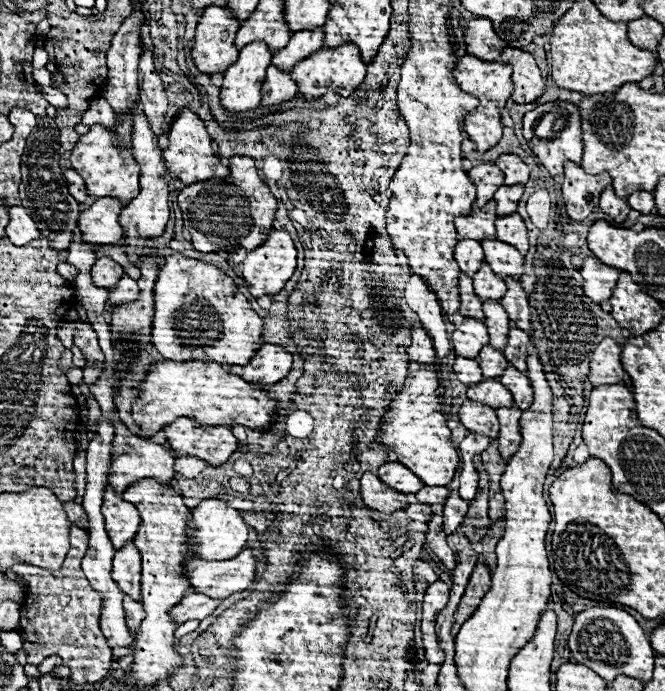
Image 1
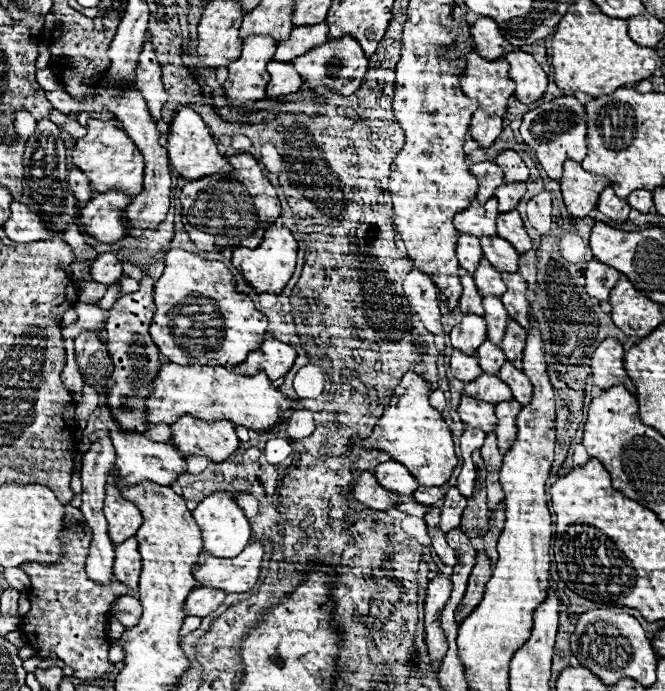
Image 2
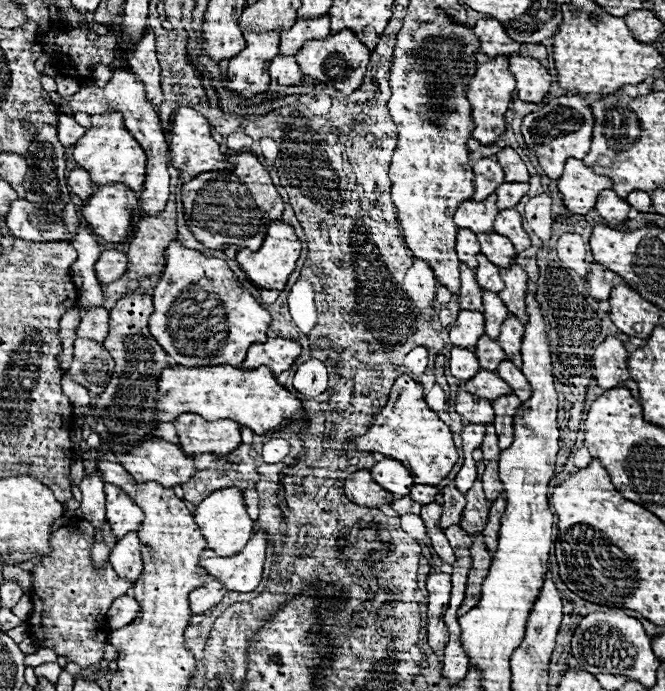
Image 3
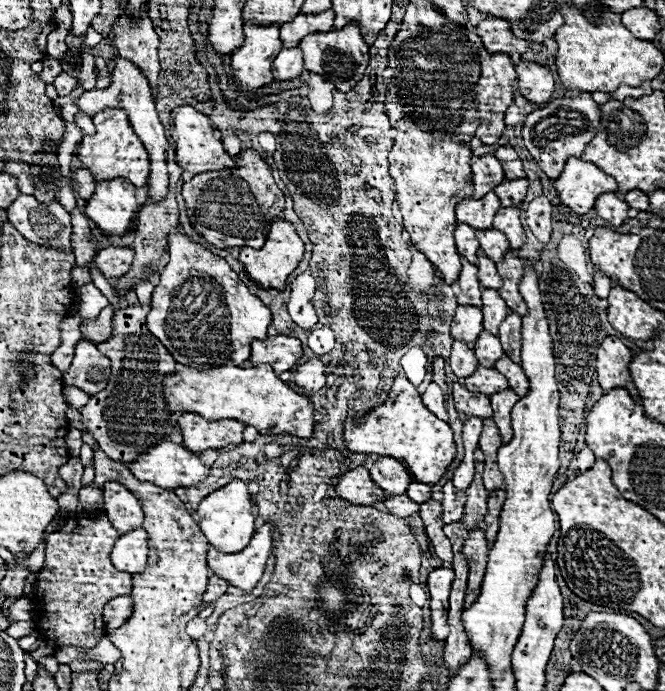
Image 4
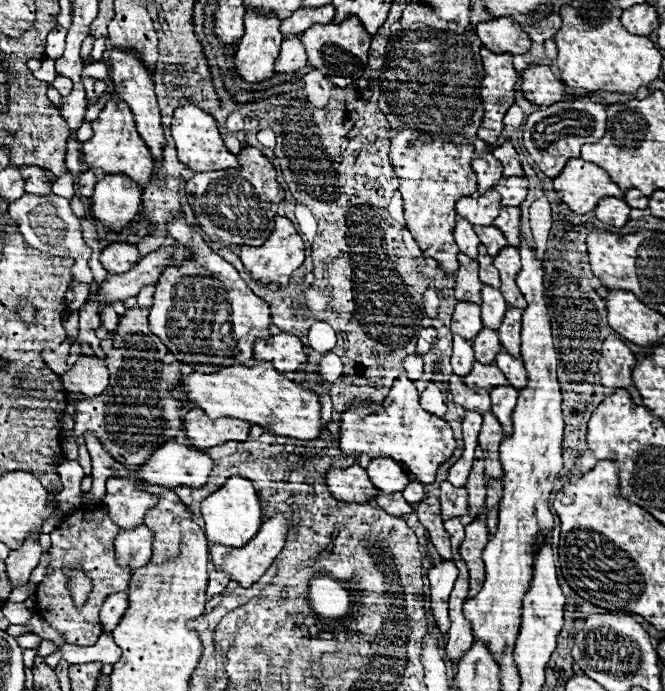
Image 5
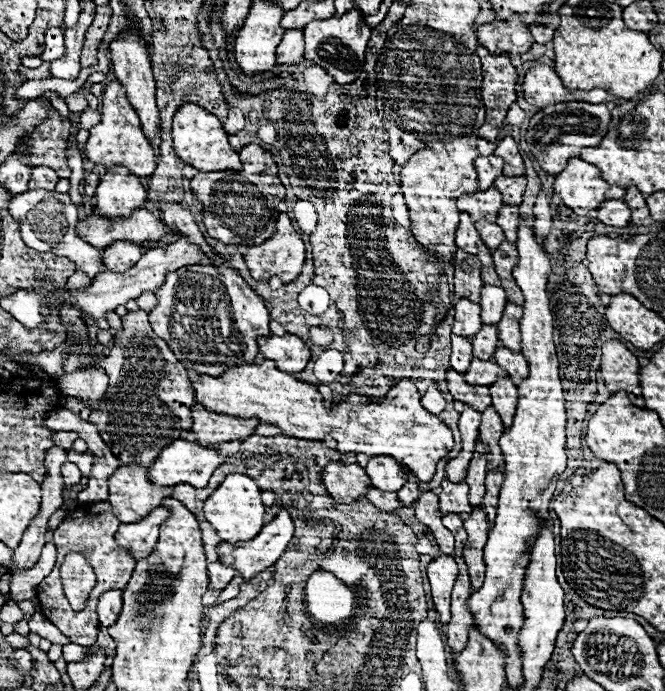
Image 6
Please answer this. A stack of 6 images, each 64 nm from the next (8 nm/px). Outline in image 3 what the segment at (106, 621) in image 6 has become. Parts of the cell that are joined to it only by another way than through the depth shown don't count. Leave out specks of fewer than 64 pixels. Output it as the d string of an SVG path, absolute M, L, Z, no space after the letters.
M120 596L112 602L110 610L106 612L108 626L112 630L124 628L124 624L132 624L132 620L136 620L136 612L140 612L140 606L136 604L136 600L130 596Z

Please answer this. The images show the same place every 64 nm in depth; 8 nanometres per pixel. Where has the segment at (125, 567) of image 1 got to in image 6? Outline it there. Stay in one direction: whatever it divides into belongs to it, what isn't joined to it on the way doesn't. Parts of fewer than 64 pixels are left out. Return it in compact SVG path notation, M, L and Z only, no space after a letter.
M158 506L140 522L120 524L116 532L116 542L120 544L120 548L128 548L136 562L148 558L148 554L152 554L158 542L158 526L164 522L168 514L170 512L166 508Z

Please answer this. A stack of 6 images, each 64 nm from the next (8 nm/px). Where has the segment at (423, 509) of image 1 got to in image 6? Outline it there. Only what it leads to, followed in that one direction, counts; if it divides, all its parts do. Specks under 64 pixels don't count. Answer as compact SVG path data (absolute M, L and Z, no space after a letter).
M370 488L366 498L376 506L380 508L382 512L394 512L398 508L404 508L400 504L400 500L396 500L396 492L380 492L378 488Z

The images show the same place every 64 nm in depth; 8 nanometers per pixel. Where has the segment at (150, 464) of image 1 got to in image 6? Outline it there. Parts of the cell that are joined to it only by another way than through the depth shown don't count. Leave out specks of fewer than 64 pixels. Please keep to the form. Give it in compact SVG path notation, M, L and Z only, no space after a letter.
M174 440L166 446L148 468L148 478L160 486L190 484L194 488L206 488L214 468L226 458L218 456L214 448L204 448L188 440Z

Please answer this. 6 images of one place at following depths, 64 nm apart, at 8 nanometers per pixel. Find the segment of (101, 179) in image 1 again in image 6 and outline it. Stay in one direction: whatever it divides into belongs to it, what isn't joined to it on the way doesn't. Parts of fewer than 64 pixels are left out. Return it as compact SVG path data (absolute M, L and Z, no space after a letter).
M118 82L108 84L108 88L104 90L104 98L102 98L102 120L90 130L90 138L84 146L84 154L90 162L94 164L102 164L106 168L114 168L116 164L124 164L132 174L144 178L144 176L152 176L152 172L156 170L158 158L156 152L152 148L152 144L146 140L142 128L140 128L140 120L134 112L134 108L130 106L130 102L126 100L124 88Z

